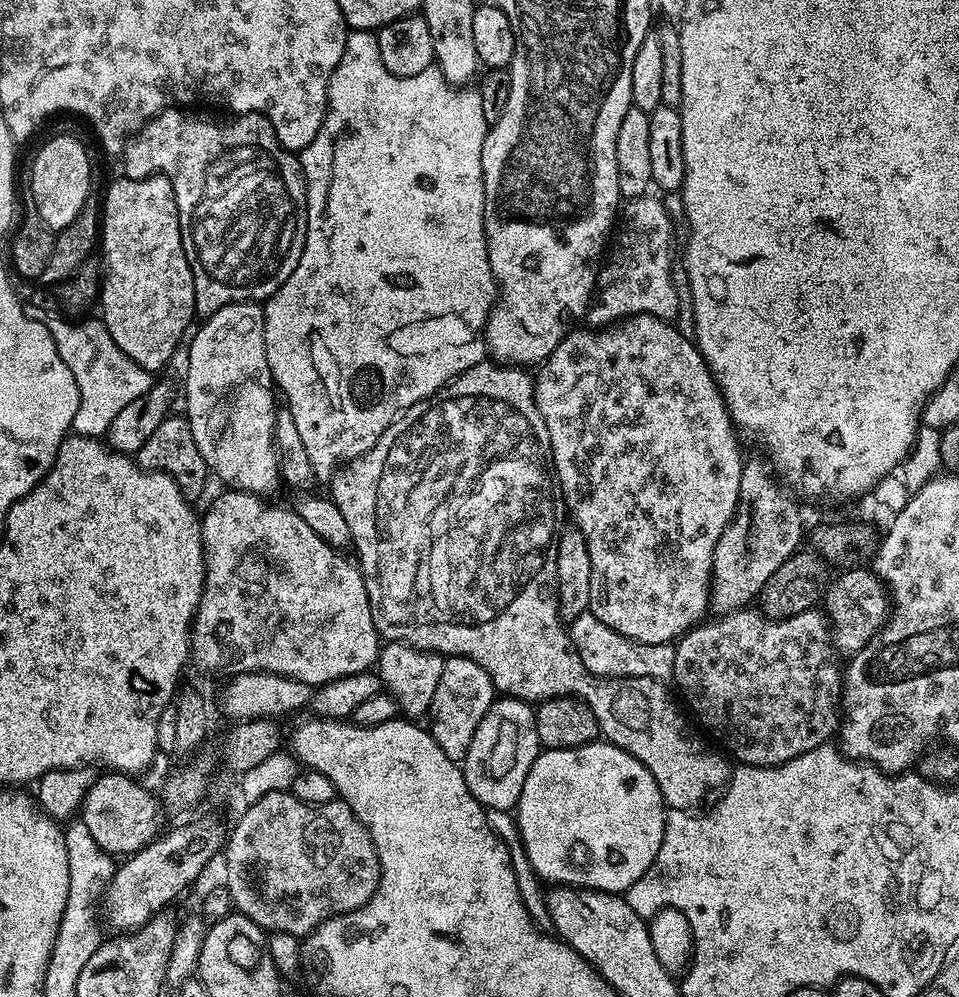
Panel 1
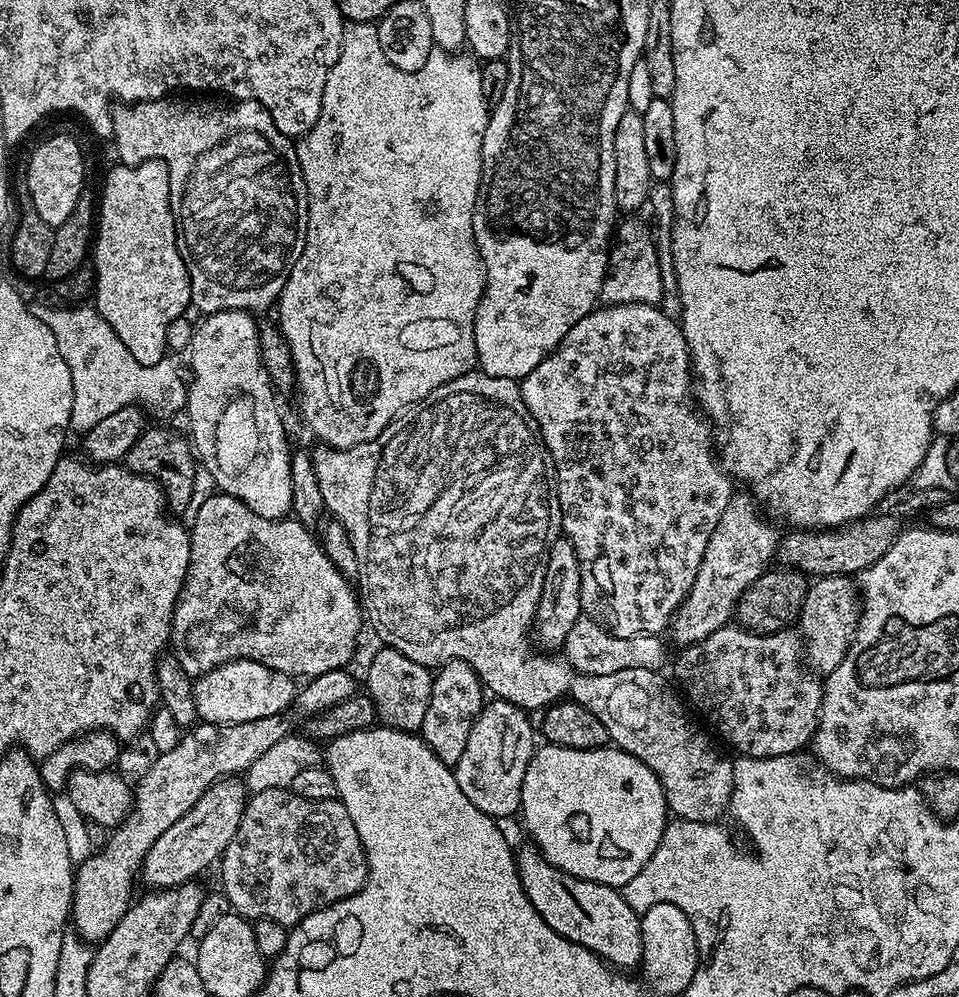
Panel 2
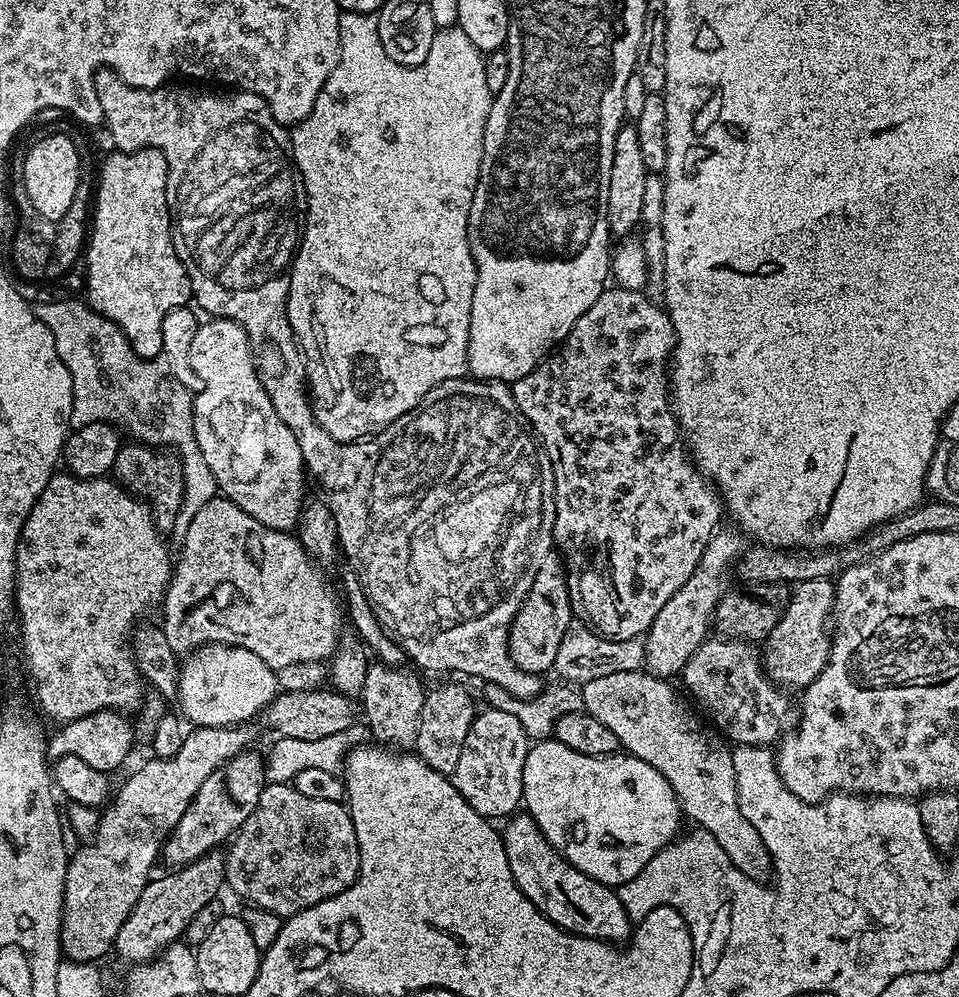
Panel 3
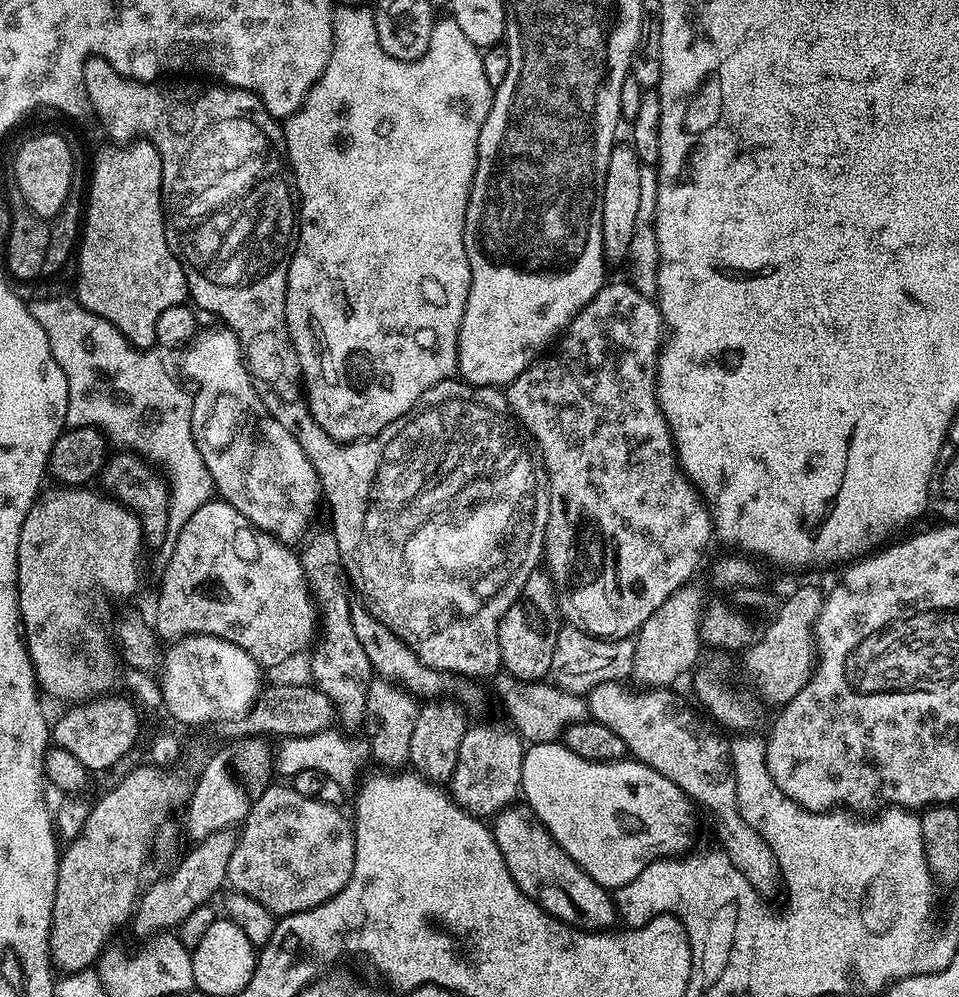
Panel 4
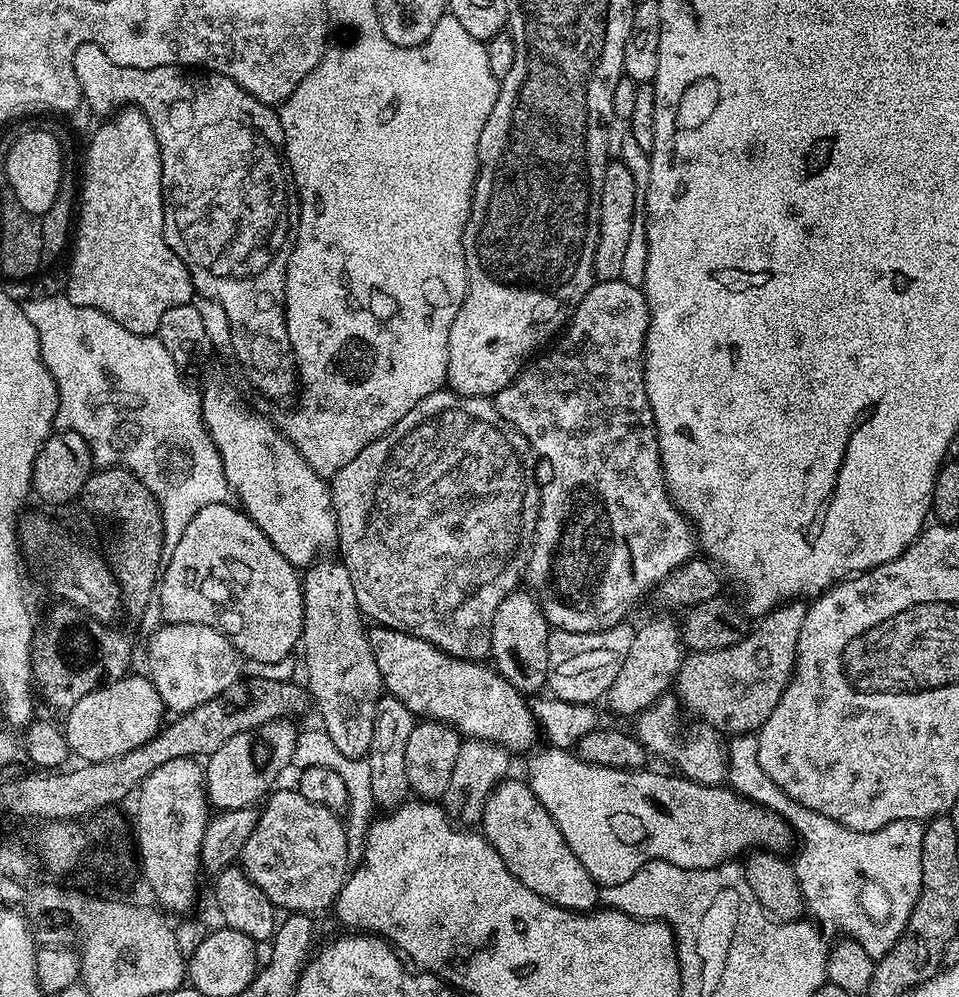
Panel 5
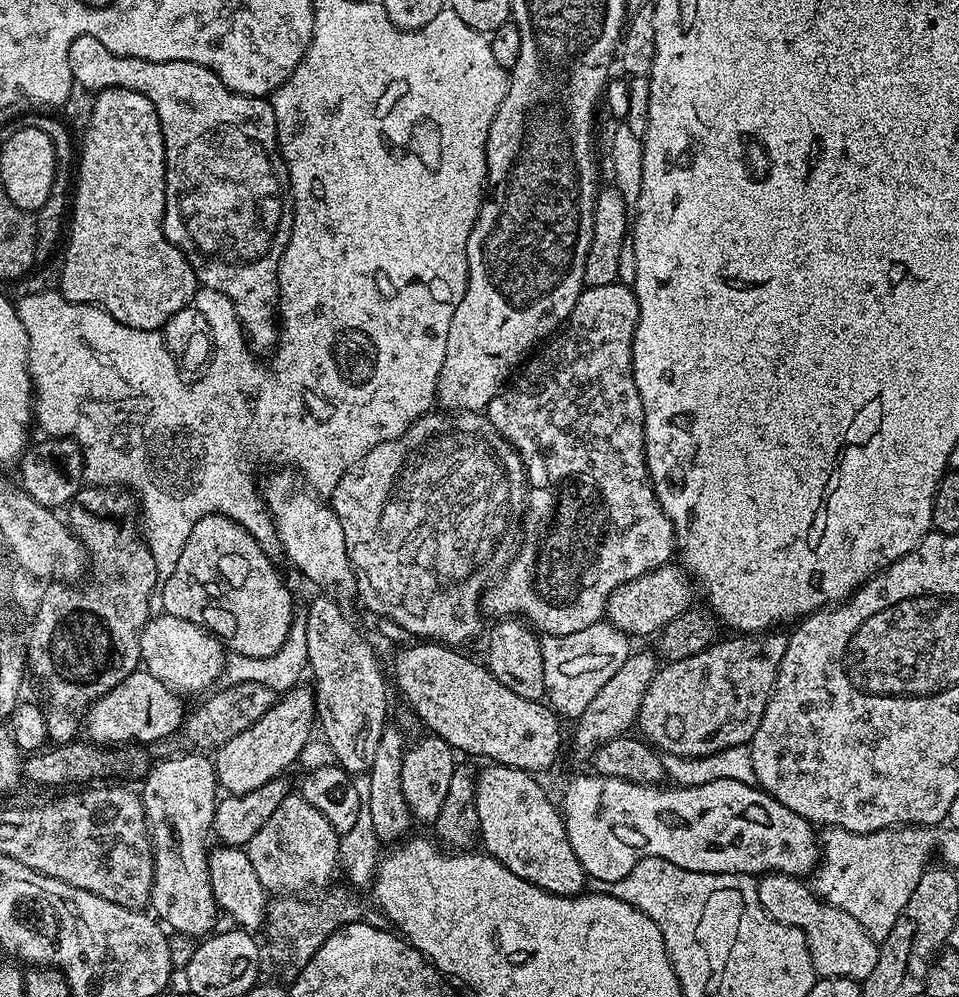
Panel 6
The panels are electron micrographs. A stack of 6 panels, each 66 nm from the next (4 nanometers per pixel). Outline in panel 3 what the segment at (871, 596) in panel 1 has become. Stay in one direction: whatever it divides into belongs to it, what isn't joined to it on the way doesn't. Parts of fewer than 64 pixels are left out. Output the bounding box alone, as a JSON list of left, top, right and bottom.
[762,579,836,690]

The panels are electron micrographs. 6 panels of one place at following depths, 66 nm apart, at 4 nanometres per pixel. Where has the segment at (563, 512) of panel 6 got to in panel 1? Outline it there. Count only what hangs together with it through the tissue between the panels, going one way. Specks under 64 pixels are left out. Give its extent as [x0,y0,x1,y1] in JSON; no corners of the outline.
[534,316,745,644]

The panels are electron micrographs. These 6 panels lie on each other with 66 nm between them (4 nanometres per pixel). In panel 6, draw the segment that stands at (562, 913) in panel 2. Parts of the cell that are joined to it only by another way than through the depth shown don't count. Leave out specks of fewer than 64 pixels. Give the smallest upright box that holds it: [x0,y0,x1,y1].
[475,763,586,896]

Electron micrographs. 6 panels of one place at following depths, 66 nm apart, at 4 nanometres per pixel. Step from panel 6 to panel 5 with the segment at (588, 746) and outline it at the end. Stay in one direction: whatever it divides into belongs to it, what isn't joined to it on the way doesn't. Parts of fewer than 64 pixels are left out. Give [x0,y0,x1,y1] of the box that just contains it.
[606,616,685,718]

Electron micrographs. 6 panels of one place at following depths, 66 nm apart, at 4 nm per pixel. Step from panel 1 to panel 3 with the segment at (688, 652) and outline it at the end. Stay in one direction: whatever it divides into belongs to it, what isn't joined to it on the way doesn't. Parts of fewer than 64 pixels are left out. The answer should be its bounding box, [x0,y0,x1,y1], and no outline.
[680,638,788,746]

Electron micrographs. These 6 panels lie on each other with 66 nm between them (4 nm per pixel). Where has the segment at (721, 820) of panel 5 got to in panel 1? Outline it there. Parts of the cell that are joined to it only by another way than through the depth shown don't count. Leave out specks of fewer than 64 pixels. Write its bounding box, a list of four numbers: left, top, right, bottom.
[514,742,666,894]

